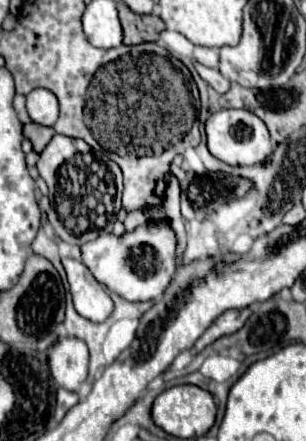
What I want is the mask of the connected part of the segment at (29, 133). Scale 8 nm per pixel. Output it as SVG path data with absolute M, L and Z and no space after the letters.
M30 122L30 124L24 124L24 136L34 144L34 150L40 154L44 146L50 142L50 138L54 136L54 128L46 128Z

